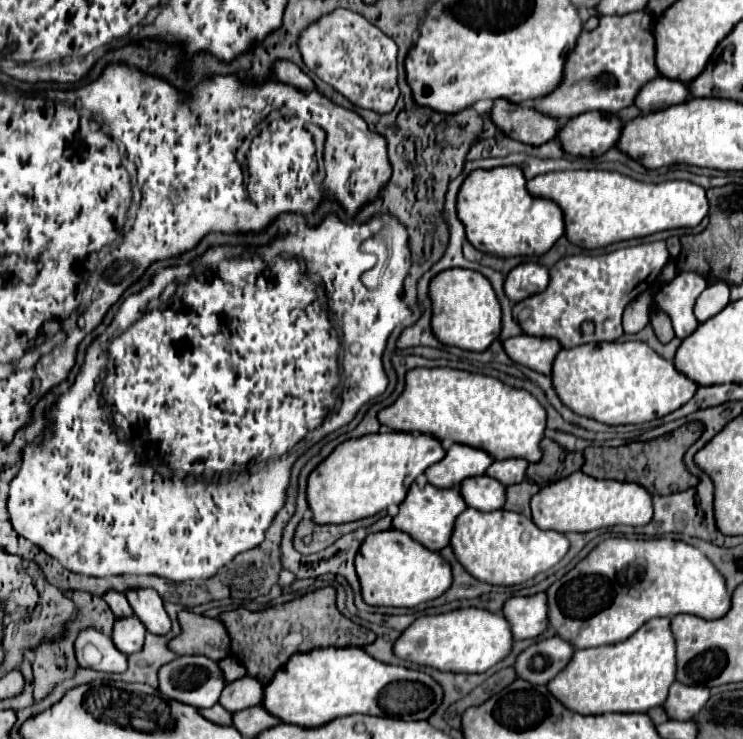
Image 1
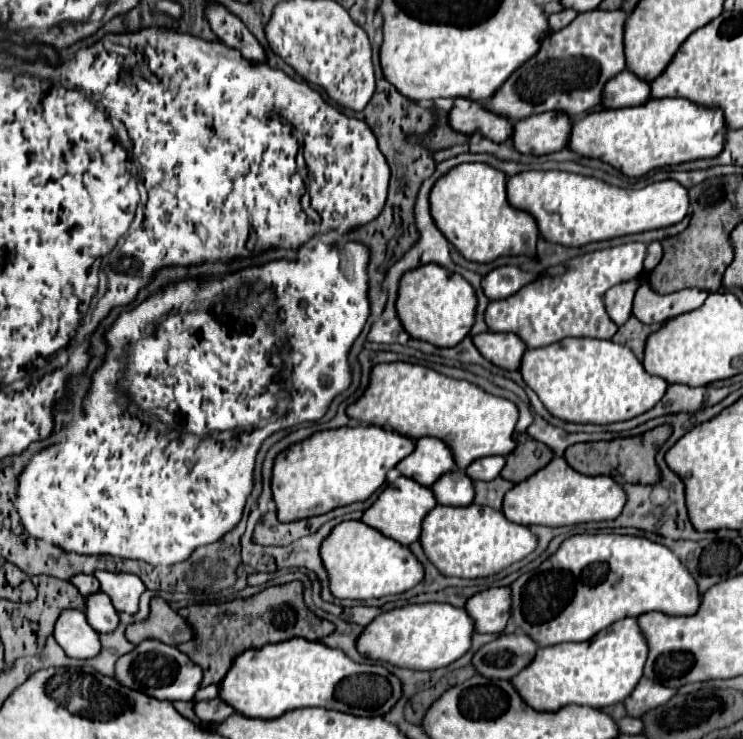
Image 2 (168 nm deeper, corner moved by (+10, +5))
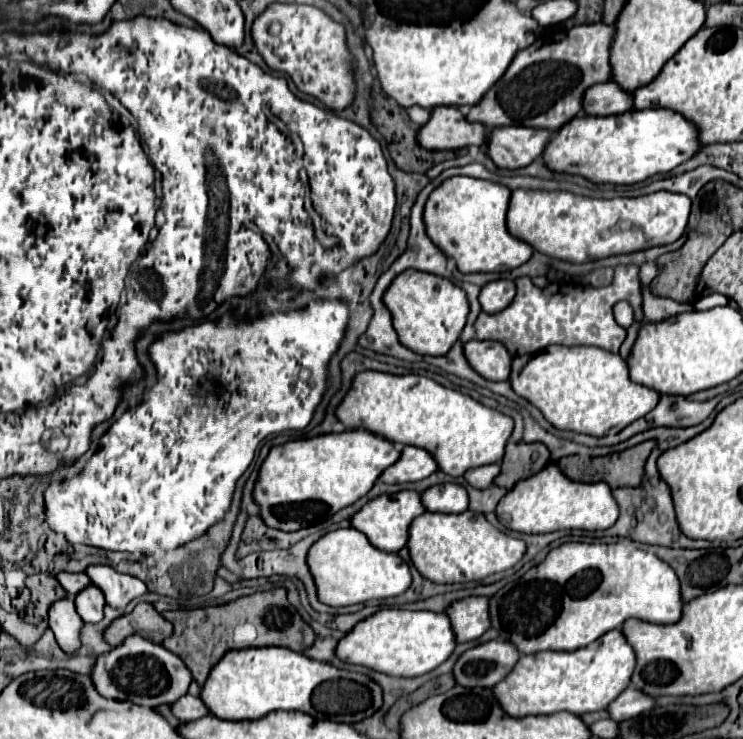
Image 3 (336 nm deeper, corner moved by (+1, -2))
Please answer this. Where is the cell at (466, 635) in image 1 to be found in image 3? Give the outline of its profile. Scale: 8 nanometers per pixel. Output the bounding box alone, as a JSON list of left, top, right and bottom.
[336,608,456,676]

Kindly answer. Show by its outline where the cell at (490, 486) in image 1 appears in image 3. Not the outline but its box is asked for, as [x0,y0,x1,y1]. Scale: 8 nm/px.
[422,484,468,514]

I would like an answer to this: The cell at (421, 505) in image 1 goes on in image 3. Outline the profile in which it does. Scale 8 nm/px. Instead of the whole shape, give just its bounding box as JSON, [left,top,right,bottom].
[350,490,424,552]

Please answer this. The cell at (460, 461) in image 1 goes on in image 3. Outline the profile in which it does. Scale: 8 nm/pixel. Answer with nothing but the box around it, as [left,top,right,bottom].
[380,446,438,484]

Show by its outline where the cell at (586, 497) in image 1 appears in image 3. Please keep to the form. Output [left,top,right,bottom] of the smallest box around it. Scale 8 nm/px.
[496,464,618,534]

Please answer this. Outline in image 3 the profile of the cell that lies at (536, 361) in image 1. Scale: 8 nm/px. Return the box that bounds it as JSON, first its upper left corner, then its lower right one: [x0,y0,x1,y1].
[464,340,512,380]

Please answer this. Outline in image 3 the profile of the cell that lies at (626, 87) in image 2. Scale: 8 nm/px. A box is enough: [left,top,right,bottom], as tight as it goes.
[582,82,632,116]

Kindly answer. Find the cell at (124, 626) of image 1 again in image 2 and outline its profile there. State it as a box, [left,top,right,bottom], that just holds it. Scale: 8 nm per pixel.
[87,593,119,633]

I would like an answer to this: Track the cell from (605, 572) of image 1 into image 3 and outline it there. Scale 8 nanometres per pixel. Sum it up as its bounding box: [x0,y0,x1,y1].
[490,542,682,654]

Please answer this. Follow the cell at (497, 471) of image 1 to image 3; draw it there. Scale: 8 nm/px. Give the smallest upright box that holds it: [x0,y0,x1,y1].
[464,464,500,488]

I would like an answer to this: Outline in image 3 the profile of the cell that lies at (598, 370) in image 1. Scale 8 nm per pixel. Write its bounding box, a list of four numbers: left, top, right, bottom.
[510,346,660,438]

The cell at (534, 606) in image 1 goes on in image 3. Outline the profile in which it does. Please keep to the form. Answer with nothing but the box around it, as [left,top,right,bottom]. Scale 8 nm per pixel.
[446,596,490,642]

